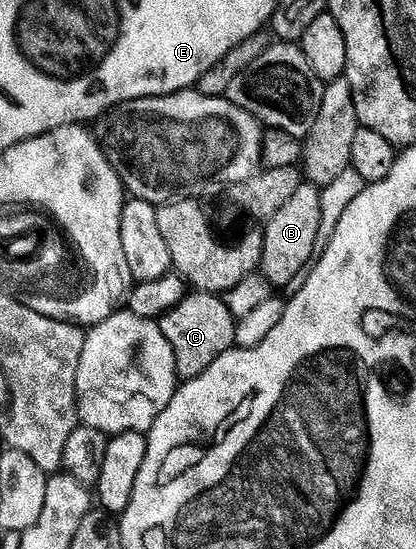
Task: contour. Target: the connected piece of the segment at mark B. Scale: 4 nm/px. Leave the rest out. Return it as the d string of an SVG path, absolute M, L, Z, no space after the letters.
M302 180L299 188L295 188L294 194L279 208L279 212L264 219L265 231L262 232L262 242L259 243L261 252L259 273L267 279L270 287L287 285L293 277L296 279L310 265L315 254L315 235L319 232L320 195L318 187Z

